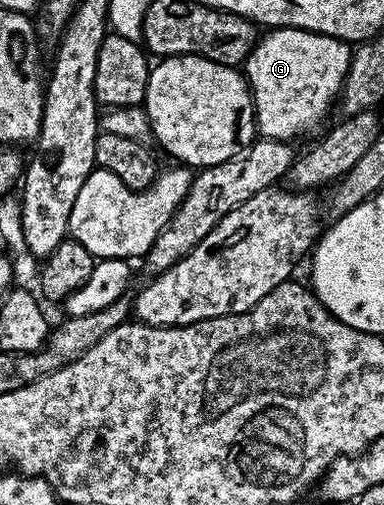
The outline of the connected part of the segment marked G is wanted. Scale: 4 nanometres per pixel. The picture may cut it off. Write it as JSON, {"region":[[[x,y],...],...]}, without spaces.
{"region":[[[276,27],[257,40],[251,55],[242,66],[242,72],[252,90],[252,105],[256,108],[256,127],[261,138],[295,142],[295,137],[312,133],[324,121],[331,105],[337,104],[344,88],[344,80],[352,62],[353,46],[337,37],[311,33],[308,29]]]}

